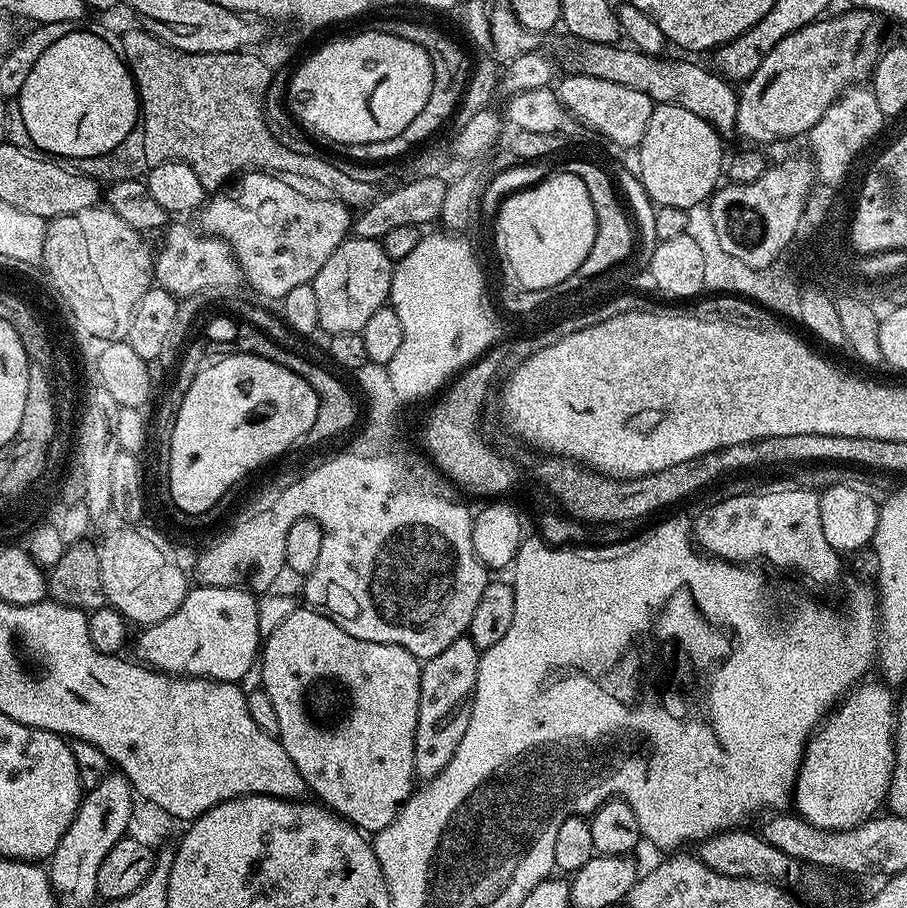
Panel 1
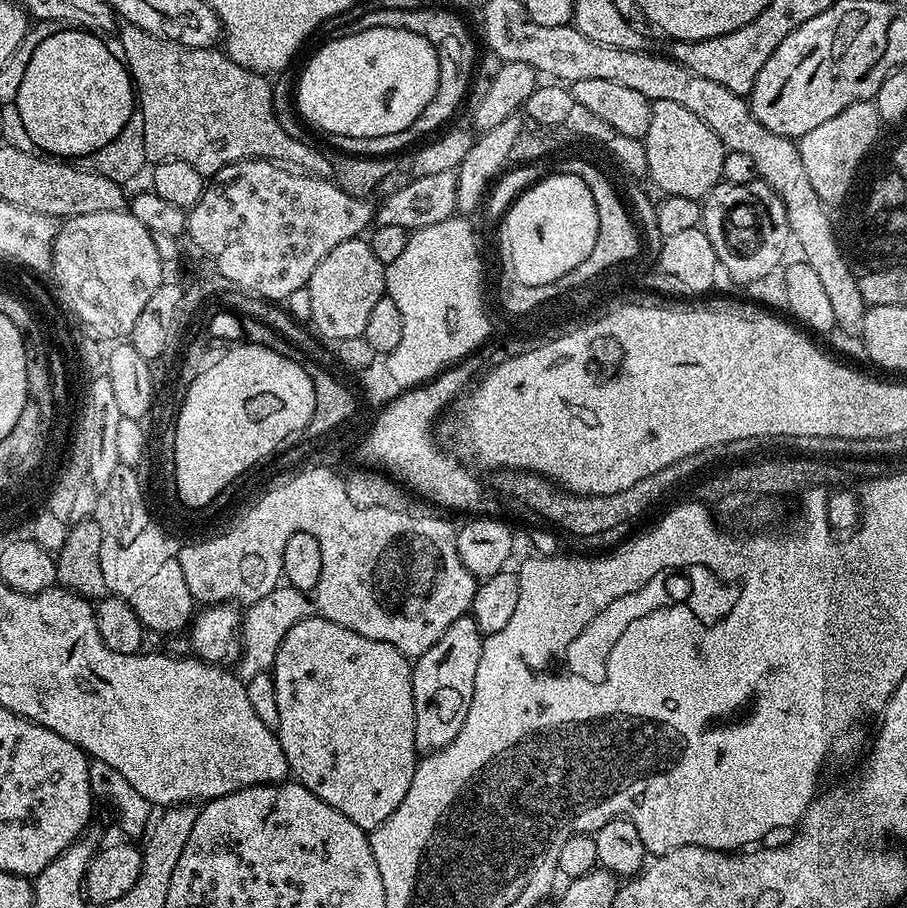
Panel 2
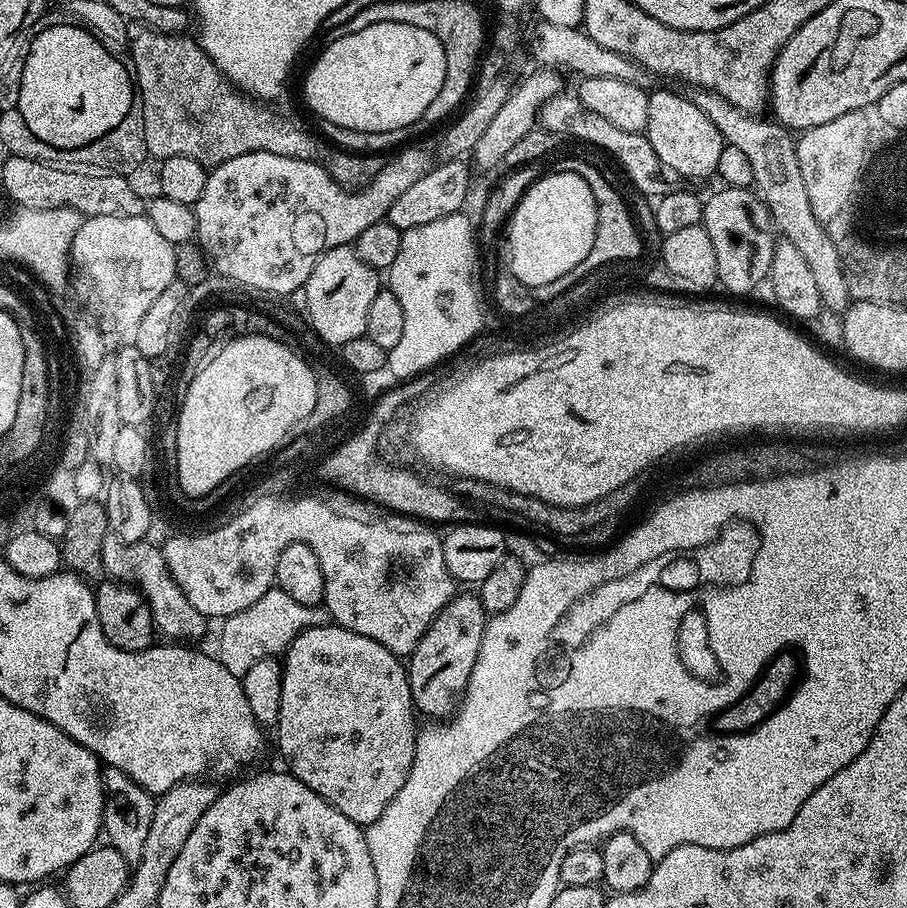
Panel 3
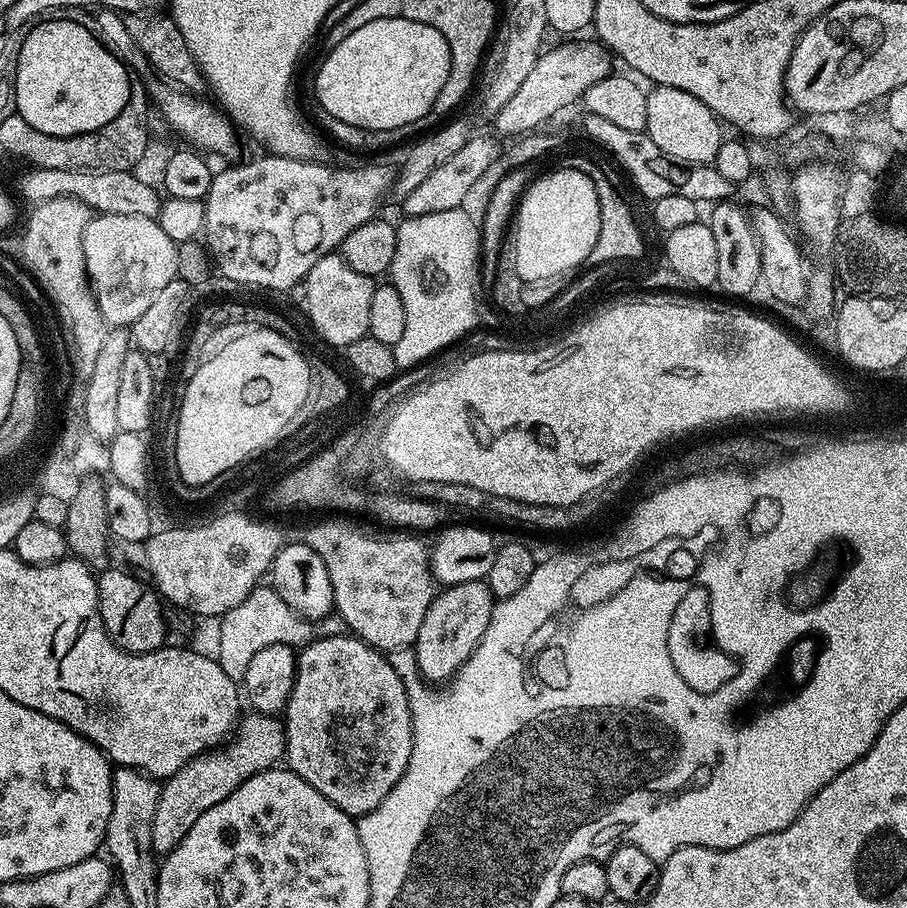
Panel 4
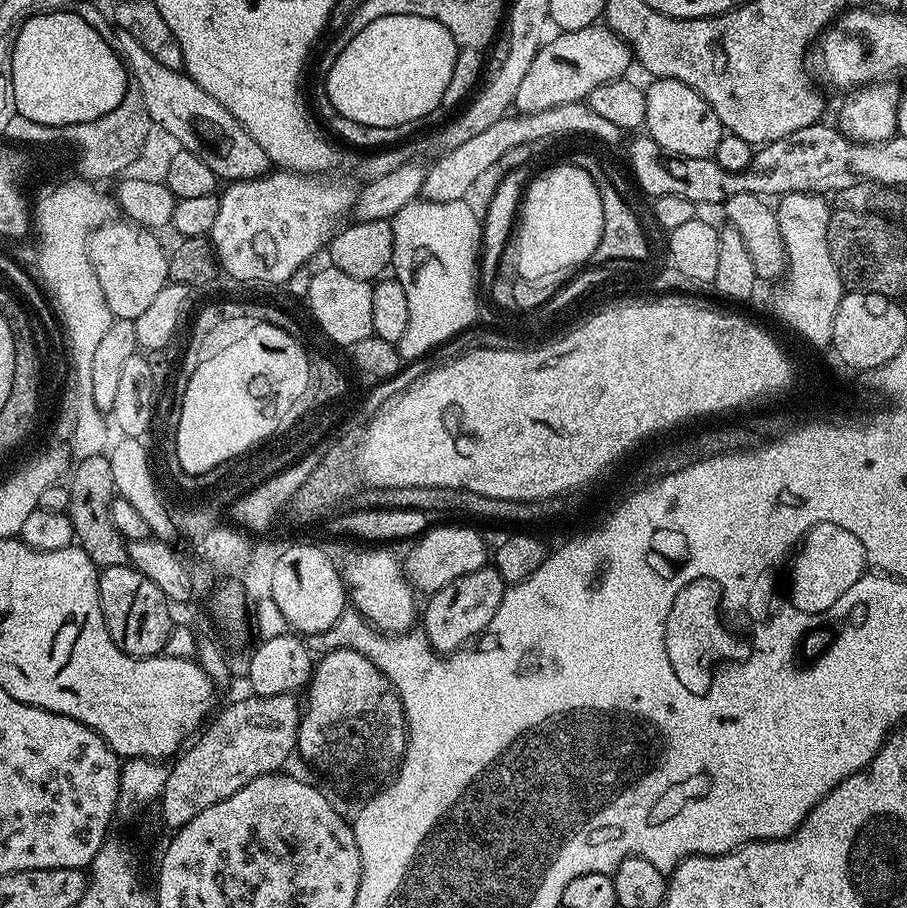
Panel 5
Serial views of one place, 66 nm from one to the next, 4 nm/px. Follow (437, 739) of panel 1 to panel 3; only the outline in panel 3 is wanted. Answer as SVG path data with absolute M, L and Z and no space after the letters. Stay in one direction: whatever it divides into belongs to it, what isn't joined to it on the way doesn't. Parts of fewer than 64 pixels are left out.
M476 594L453 596L438 618L434 618L406 664L412 702L421 717L433 716L443 721L459 709L468 689L474 662L478 662L478 650L482 650L484 628L488 622L489 617Z

